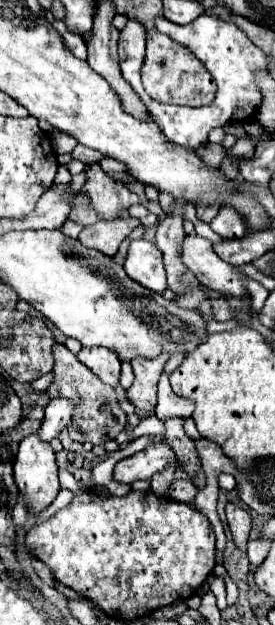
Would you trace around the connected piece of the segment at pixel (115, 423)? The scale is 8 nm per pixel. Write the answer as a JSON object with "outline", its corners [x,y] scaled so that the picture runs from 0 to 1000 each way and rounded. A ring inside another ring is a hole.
{"outline":[[[204,550],[196,554],[196,611],[182,614],[182,621],[167,624],[167,630],[182,637],[255,637],[276,646],[269,666],[262,666],[262,678],[247,682],[255,701],[276,707],[327,707],[342,714],[356,710],[385,710],[393,704],[415,704],[458,682],[458,662],[436,656],[415,621],[364,611],[364,605],[349,598],[335,598],[335,592],[320,592],[320,586],[305,586],[233,550]]]}

